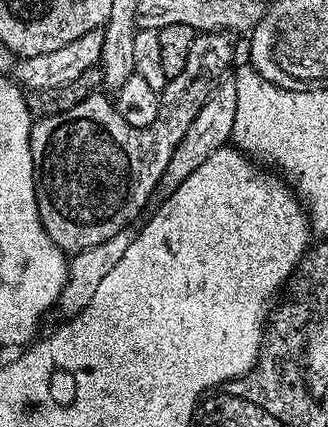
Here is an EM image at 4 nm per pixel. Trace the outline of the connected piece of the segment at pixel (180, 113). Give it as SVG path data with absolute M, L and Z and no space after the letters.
M225 32L199 34L190 46L186 68L168 78L163 89L159 90L160 106L154 123L141 129L132 129L130 123L118 115L113 98L100 91L82 99L82 103L78 103L78 107L70 107L70 111L56 117L33 120L30 155L34 159L36 172L38 215L42 219L42 227L46 227L46 235L54 239L56 246L65 255L75 255L86 251L86 247L98 247L98 243L106 243L110 235L118 235L118 231L129 228L133 224L131 221L144 208L149 208L148 200L152 197L152 191L157 190L178 143L182 143L182 135L190 131L190 123L194 123L194 115L202 111L202 103L210 99L210 91L214 91L217 83L225 80L227 73L224 72L232 61L232 41L233 38Z

